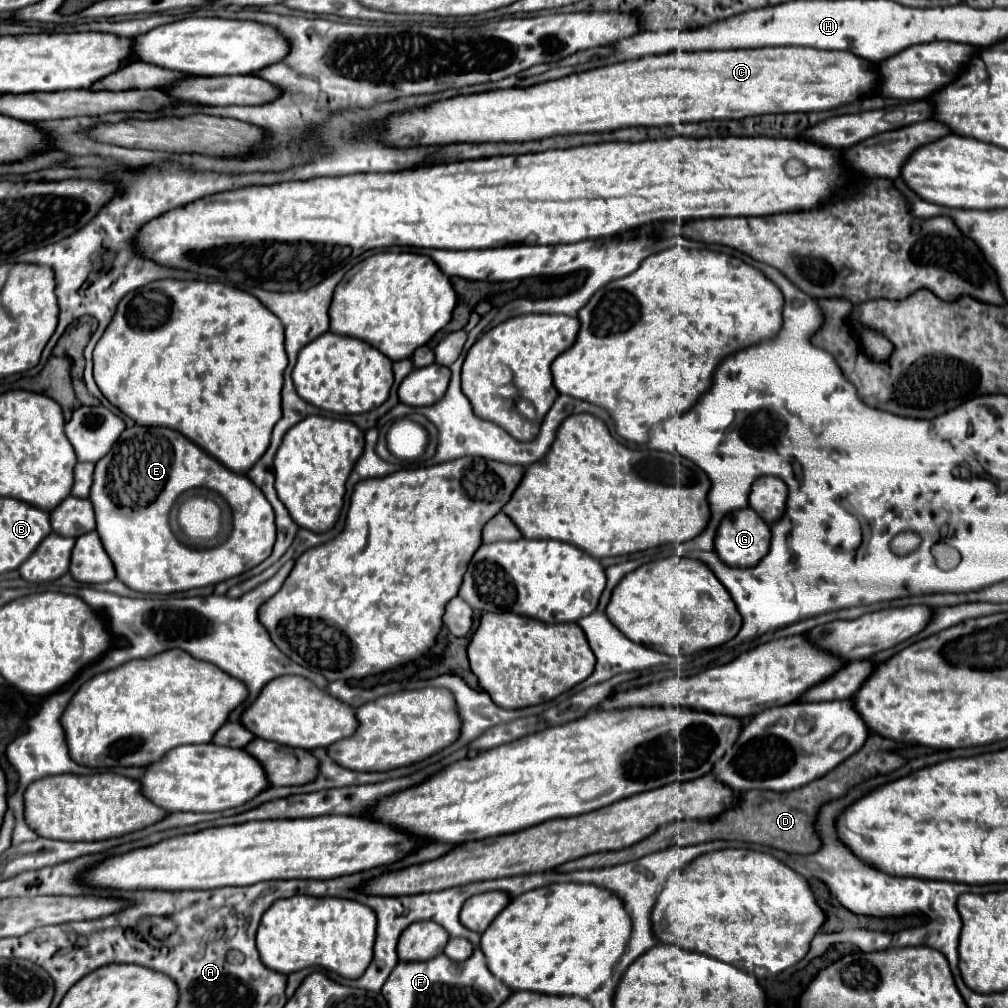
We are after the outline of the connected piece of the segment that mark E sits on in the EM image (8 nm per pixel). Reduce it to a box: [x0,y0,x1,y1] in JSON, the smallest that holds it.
[90,426,276,594]

